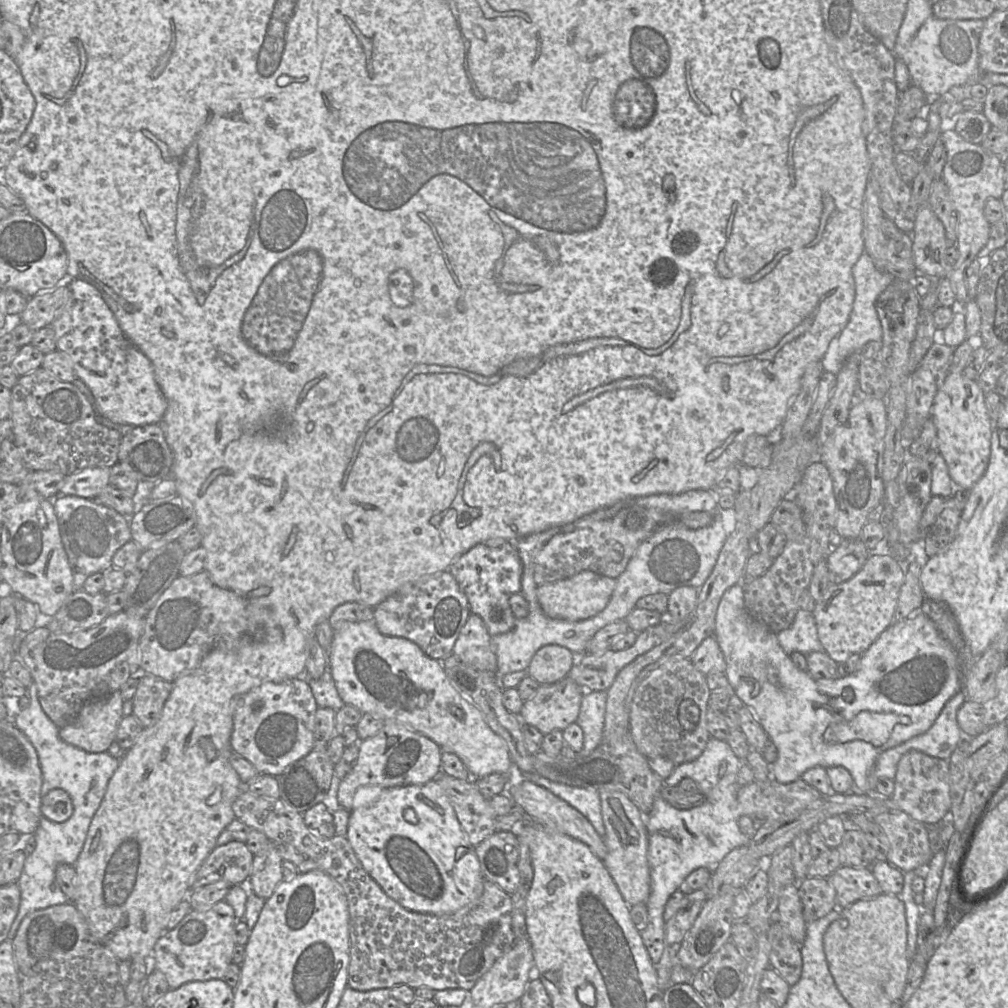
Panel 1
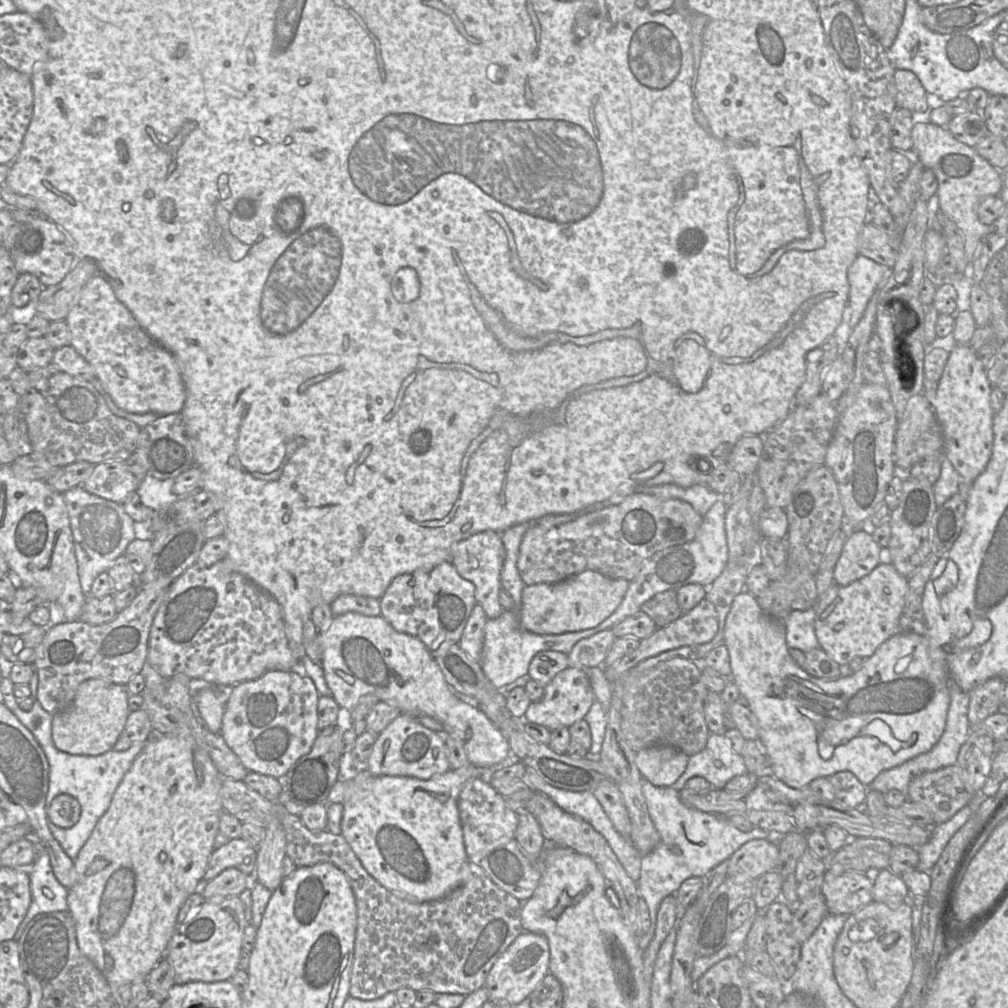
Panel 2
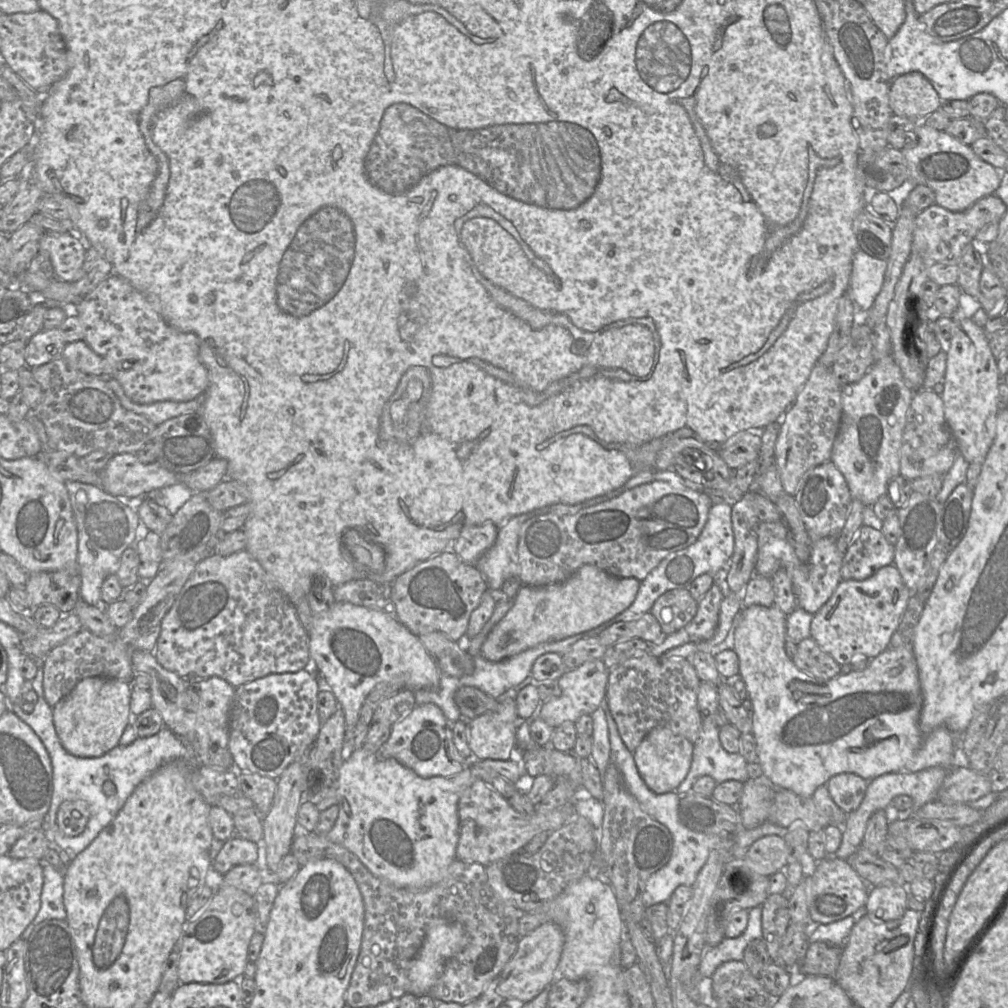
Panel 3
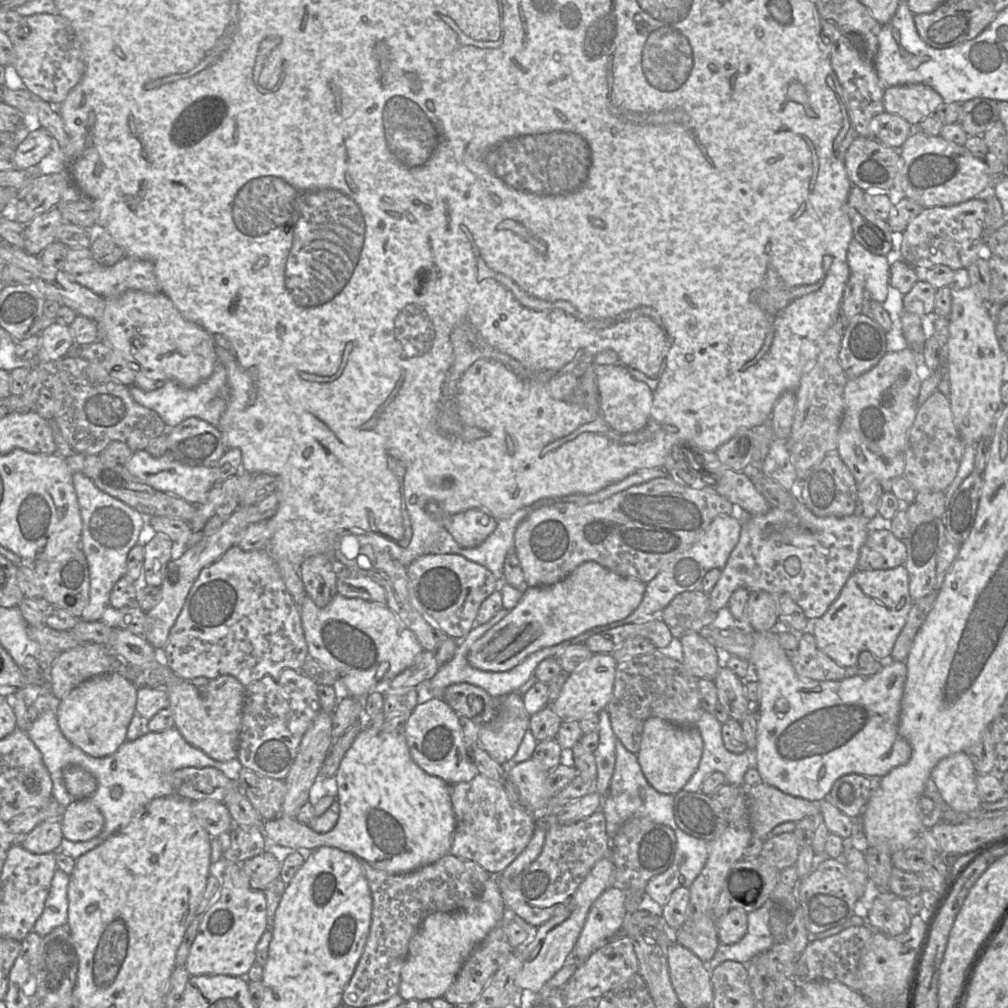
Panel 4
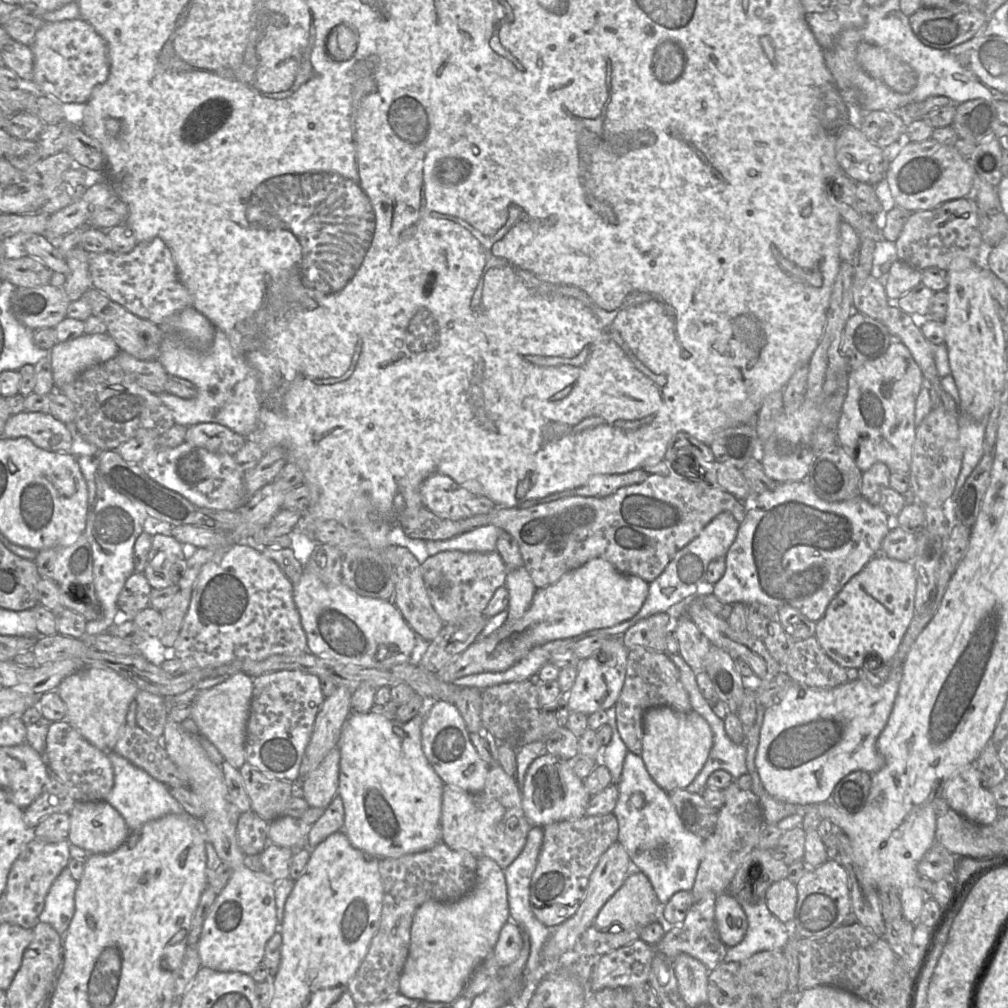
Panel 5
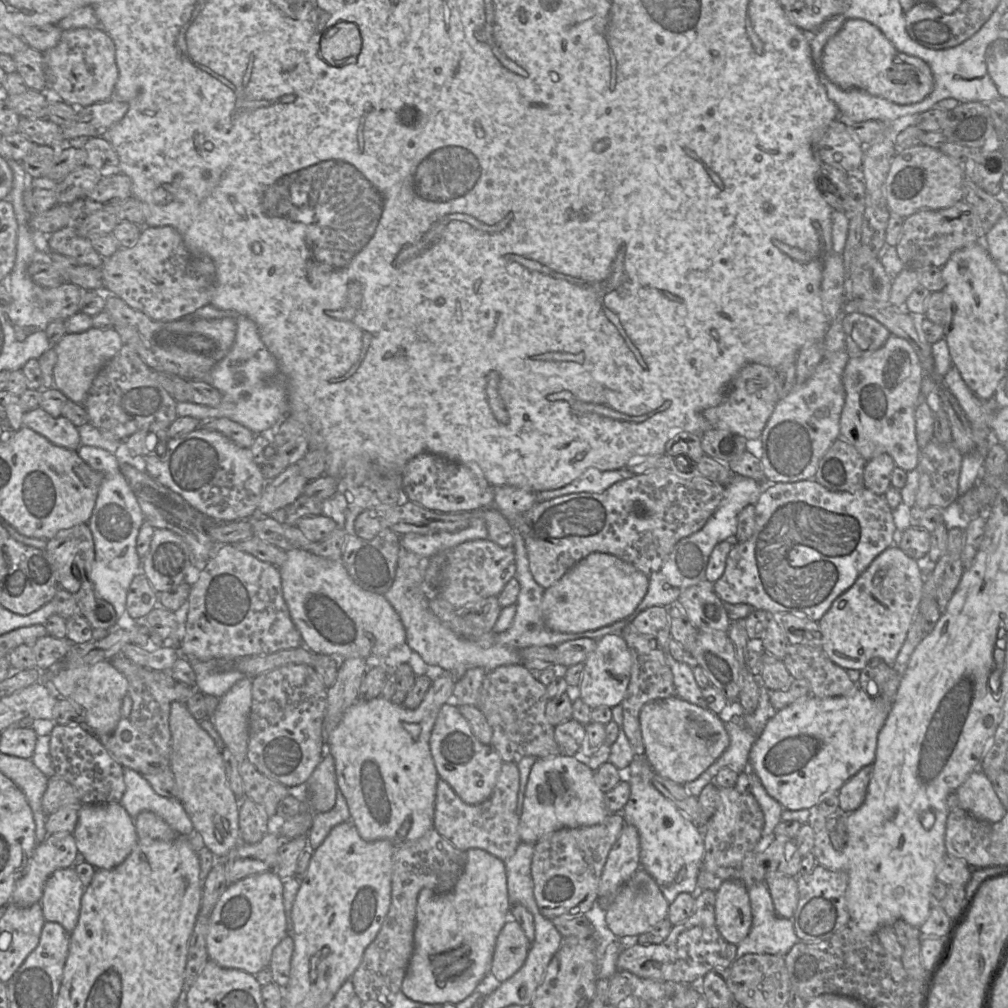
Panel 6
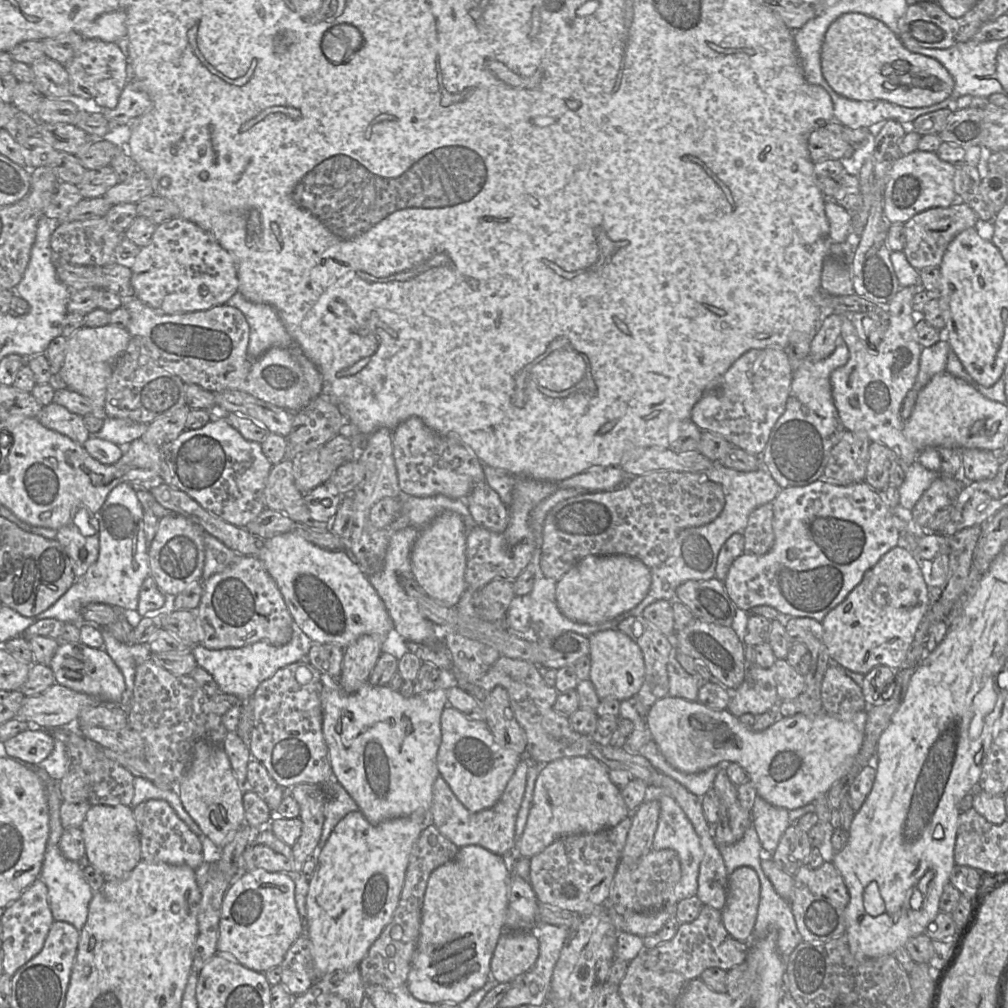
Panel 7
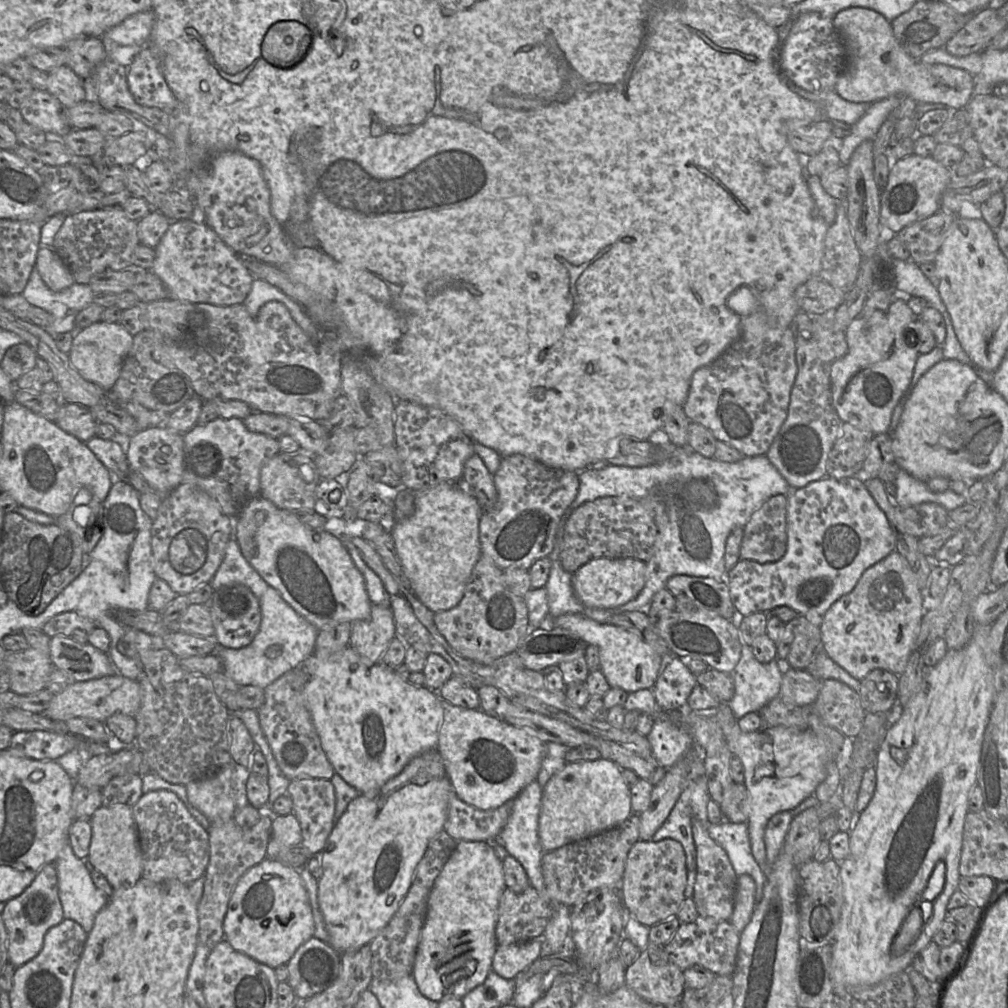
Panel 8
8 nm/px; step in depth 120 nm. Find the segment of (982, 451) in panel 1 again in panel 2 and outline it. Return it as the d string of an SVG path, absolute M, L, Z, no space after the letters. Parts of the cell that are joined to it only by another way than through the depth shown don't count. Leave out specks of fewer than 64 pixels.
M956 345L950 352L942 376L937 383L937 390L931 405L943 435L943 455L946 457L964 481L974 480L985 470L993 451L993 417L990 406L990 384L986 369L969 345Z

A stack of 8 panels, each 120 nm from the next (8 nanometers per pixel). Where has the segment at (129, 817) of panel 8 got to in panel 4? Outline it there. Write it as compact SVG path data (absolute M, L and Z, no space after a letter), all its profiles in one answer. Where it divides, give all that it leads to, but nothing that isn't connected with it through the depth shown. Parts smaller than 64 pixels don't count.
M90 798L73 800L61 820L64 838L74 842L97 837L103 831L104 824L104 816Z

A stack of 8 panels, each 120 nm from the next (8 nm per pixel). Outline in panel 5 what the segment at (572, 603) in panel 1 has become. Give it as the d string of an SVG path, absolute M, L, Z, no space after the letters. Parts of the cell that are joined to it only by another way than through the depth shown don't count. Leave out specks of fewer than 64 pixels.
M593 558L568 571L557 582L537 589L521 618L516 621L506 620L488 636L478 638L448 663L438 673L438 677L446 683L453 683L466 675L506 671L538 645L628 621L641 609L648 588L649 583L642 578L619 572L603 558Z

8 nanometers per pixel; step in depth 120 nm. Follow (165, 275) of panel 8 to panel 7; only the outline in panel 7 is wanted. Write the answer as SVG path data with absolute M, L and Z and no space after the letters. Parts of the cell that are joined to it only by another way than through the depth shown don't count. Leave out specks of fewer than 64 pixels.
M182 217L156 225L150 243L140 249L131 263L121 265L130 266L134 297L165 314L202 311L224 305L238 291L237 266L232 255L209 233Z

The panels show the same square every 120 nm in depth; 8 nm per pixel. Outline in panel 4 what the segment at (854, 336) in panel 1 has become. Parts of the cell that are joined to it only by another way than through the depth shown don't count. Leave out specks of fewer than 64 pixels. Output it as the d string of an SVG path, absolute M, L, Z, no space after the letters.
M853 238L847 250L847 264L851 274L860 274L868 298L883 303L889 290L891 261L875 255Z

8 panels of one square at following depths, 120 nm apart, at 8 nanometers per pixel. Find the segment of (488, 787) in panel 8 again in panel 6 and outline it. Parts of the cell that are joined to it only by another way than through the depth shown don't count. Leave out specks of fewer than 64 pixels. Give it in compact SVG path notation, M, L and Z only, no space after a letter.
M453 701L441 707L429 744L439 777L446 781L465 803L478 804L490 797L503 761L491 744L483 744L475 737L468 721Z

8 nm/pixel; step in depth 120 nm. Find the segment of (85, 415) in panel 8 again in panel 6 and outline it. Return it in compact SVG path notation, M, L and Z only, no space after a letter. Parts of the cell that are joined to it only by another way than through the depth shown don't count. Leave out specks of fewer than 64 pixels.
M42 408L27 411L22 426L32 429L52 444L78 451L81 446L77 427L63 416L53 417Z

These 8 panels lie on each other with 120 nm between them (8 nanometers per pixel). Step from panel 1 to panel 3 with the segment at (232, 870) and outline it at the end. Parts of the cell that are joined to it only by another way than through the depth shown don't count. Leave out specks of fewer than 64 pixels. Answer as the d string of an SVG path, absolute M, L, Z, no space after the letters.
M234 835L228 839L212 867L221 875L226 874L232 867L241 864L253 864L258 859L258 845L255 842Z

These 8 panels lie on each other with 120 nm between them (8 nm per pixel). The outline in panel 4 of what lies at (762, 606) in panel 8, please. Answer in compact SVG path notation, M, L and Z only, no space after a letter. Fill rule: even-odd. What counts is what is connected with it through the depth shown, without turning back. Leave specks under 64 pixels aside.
M797 492L792 509L771 508L764 515L748 516L741 524L739 540L721 570L717 583L708 593L712 610L719 611L727 607L732 593L743 587L749 592L766 591L775 597L788 593L803 610L805 616L815 621L827 611L840 594L848 578L854 571L857 571L860 549L870 532L869 521L854 514L846 517L818 517L800 501ZM792 556L800 561L800 570L794 576L789 575L784 568L784 562Z

